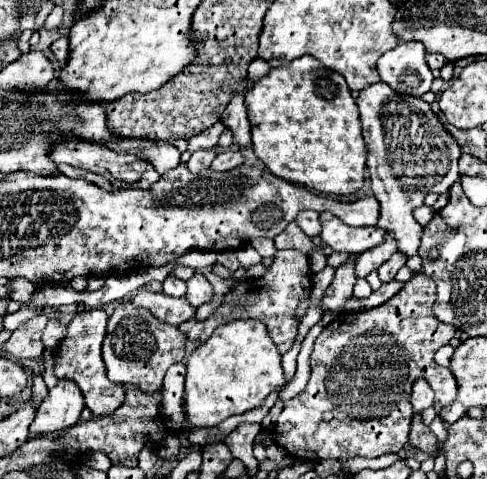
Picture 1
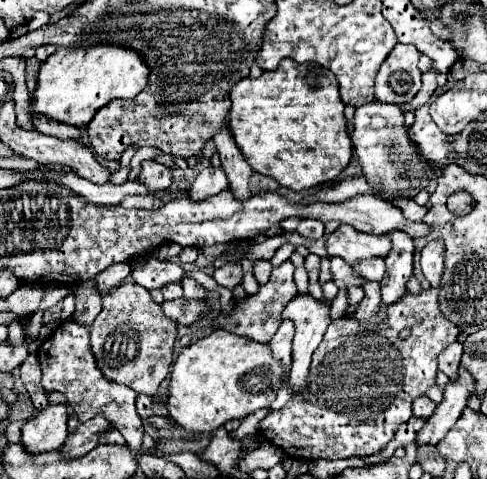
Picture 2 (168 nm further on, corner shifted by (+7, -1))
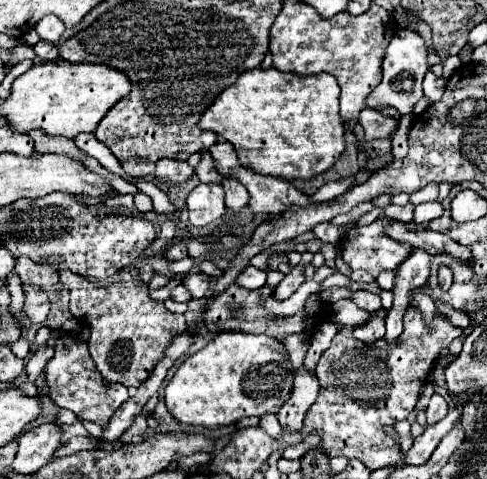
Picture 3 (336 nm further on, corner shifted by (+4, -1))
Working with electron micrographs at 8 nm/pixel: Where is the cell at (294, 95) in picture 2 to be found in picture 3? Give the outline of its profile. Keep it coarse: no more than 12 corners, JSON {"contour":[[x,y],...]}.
{"contour":[[251,69],[197,123],[243,167],[313,179],[345,151],[333,75]]}

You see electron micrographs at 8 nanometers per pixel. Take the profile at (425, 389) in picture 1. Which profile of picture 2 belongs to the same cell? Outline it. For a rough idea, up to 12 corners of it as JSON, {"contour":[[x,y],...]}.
{"contour":[[428,397],[414,403],[414,415],[428,419],[436,409]]}

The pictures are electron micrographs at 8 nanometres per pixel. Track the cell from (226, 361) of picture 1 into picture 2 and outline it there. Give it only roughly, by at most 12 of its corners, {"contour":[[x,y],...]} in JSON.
{"contour":[[214,329],[170,373],[168,413],[210,433],[268,407],[284,367]]}

